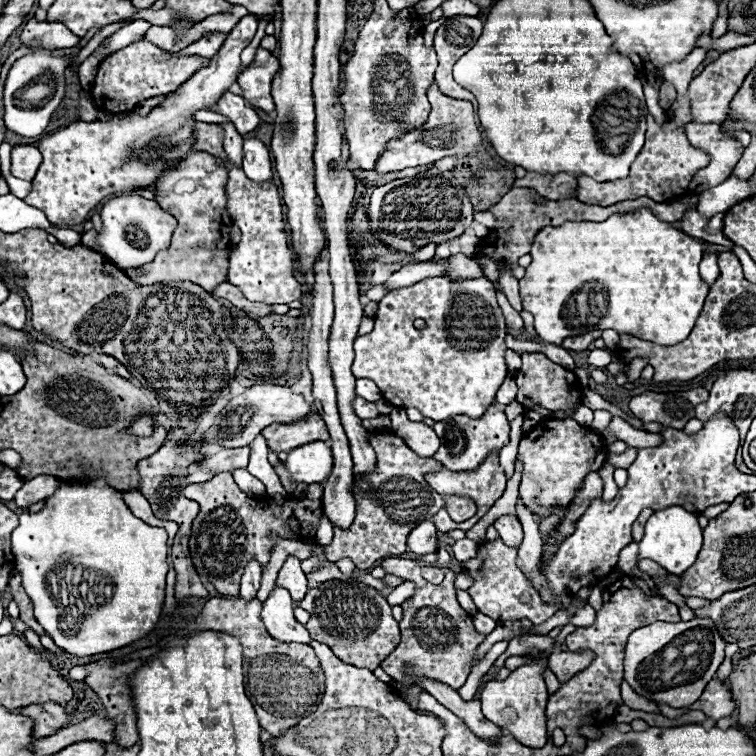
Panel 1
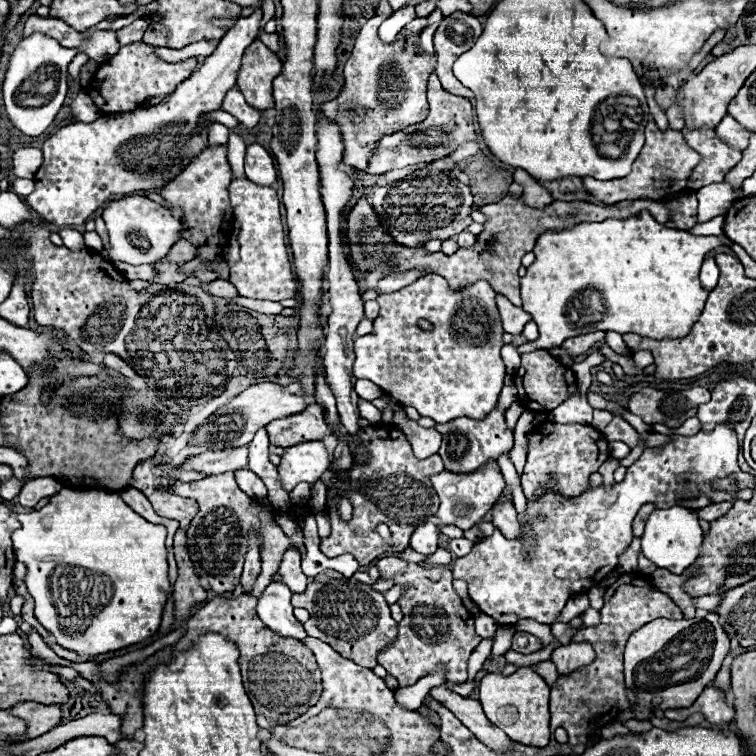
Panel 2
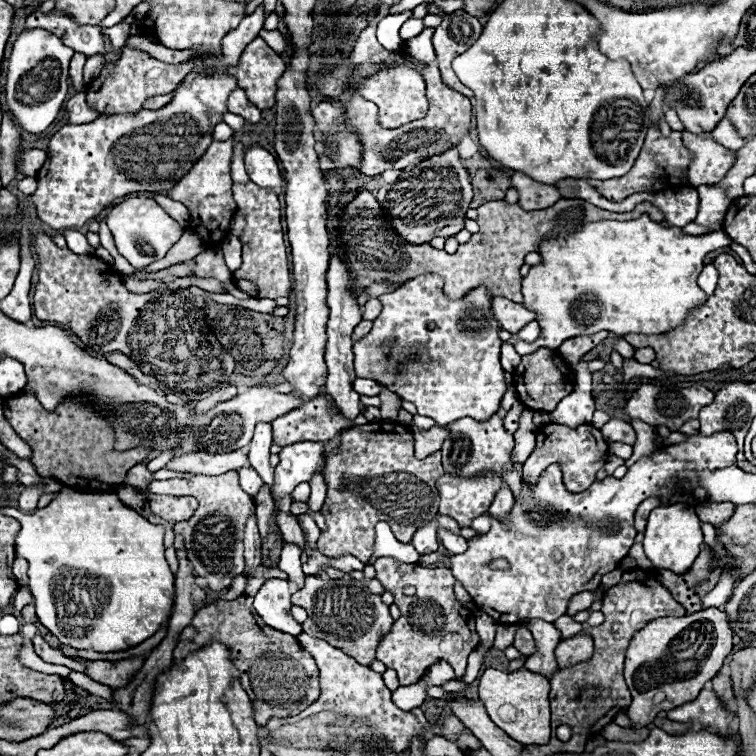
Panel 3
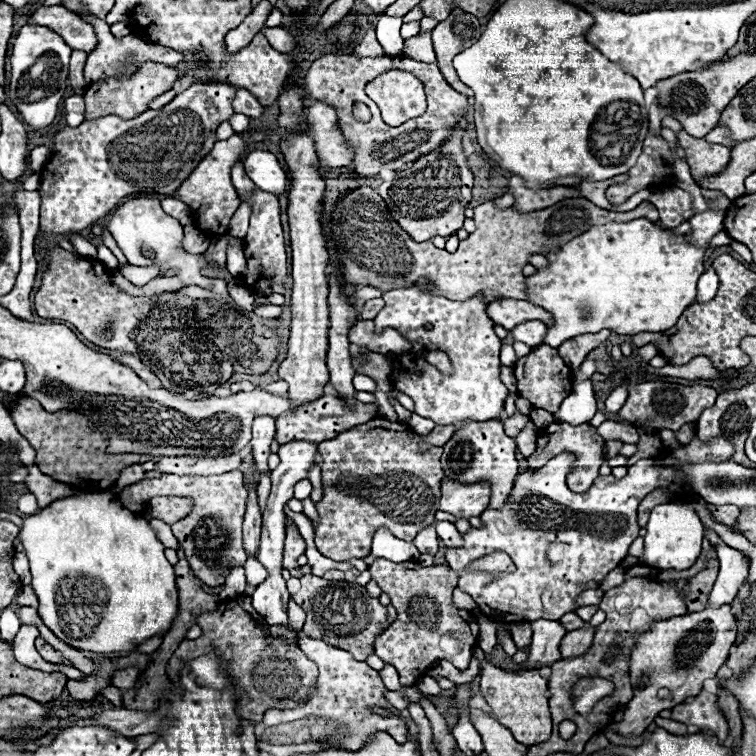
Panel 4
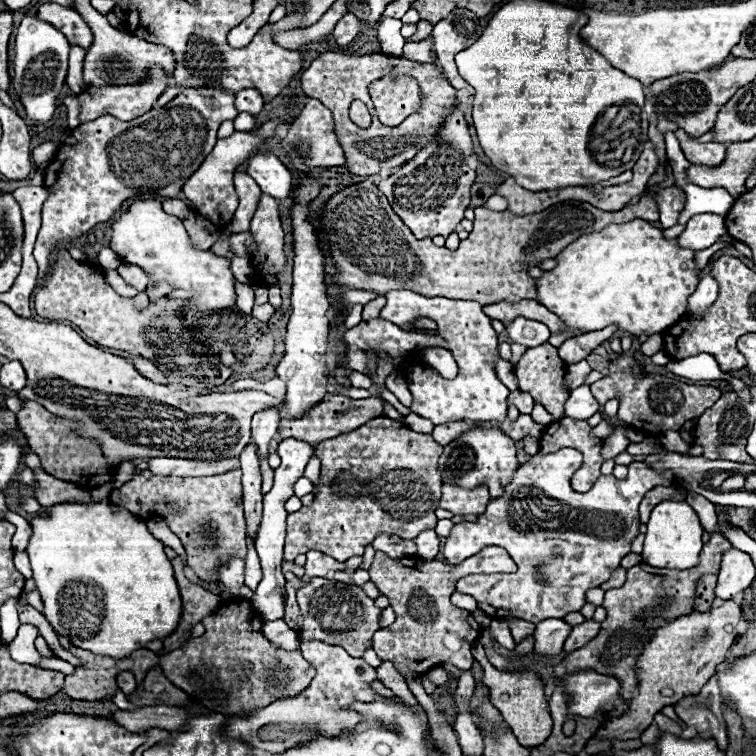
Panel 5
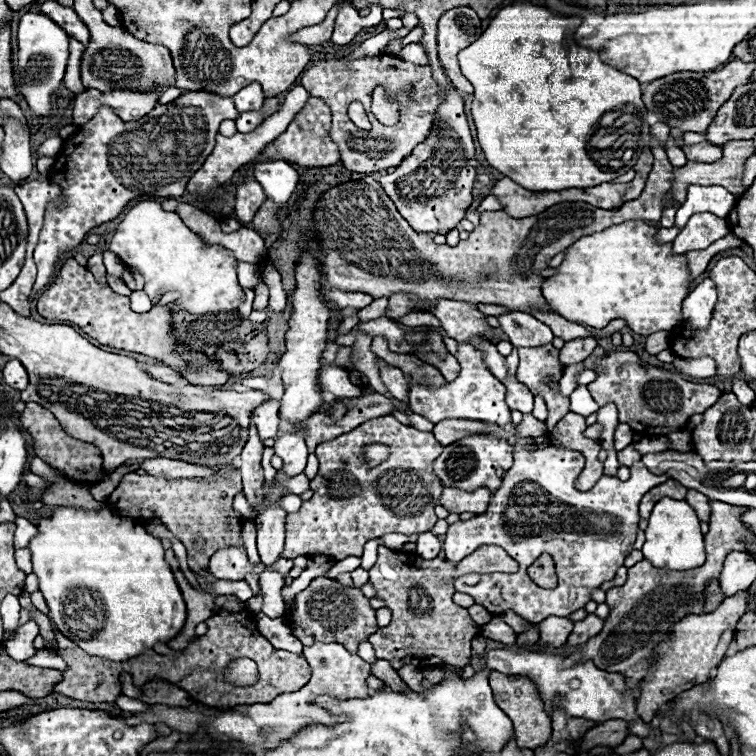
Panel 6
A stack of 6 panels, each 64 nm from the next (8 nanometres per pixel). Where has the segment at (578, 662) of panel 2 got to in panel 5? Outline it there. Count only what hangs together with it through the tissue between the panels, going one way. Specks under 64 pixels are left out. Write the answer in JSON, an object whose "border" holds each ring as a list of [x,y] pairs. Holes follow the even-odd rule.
{"border":[[[586,620],[586,622],[574,626],[572,632],[570,632],[570,636],[568,636],[566,642],[564,642],[564,650],[566,650],[566,652],[572,652],[572,650],[582,648],[582,646],[588,644],[588,640],[592,640],[598,632],[600,632],[600,622],[594,622],[594,620]]]}

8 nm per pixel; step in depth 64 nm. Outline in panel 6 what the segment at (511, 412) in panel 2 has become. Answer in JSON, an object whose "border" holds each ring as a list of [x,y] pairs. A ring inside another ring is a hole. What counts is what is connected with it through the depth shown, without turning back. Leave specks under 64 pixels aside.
{"border":[[[531,413],[524,414],[522,422],[516,426],[516,438],[536,438],[542,434],[546,434],[546,424]]]}

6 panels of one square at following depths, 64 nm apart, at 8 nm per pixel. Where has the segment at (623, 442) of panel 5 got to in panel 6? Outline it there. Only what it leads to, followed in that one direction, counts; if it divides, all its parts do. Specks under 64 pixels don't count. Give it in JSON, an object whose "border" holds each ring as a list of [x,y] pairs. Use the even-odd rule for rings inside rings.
{"border":[[[619,423],[614,432],[614,448],[617,452],[633,442],[633,430],[628,424]]]}

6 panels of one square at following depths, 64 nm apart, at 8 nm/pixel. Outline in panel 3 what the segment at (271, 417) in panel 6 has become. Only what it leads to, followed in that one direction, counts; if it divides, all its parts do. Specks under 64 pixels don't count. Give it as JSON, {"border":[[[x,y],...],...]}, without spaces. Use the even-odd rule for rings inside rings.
{"border":[[[258,422],[254,428],[254,438],[250,442],[248,458],[250,458],[250,466],[262,476],[262,480],[272,486],[274,468],[268,462],[270,446],[272,446],[272,424],[270,422]]]}

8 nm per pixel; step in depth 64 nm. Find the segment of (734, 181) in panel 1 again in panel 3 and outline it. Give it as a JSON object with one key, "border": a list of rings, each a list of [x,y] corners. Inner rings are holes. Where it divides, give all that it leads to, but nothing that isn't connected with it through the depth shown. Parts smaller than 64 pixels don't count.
{"border":[[[700,186],[698,194],[700,194],[700,208],[698,208],[698,216],[694,222],[708,228],[708,226],[724,220],[724,212],[728,210],[728,206],[732,202],[726,196],[726,192],[716,186]]]}

